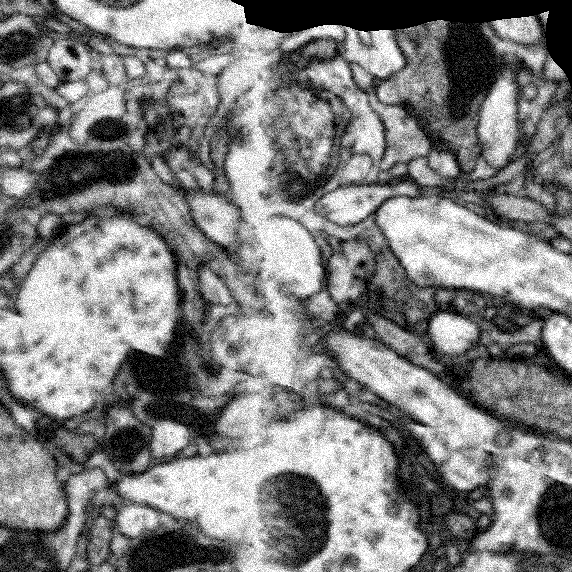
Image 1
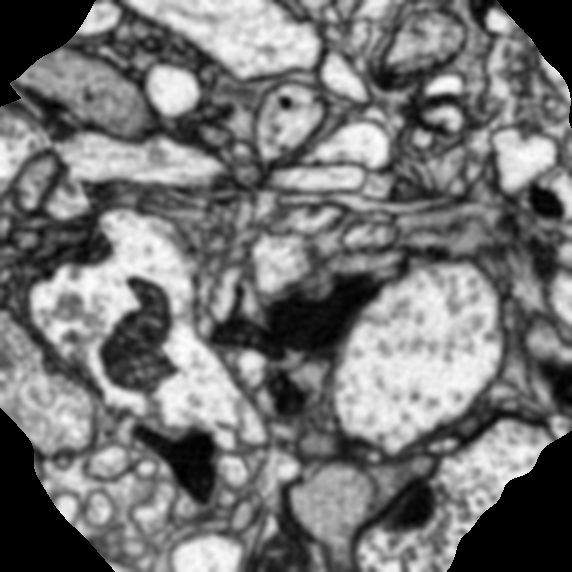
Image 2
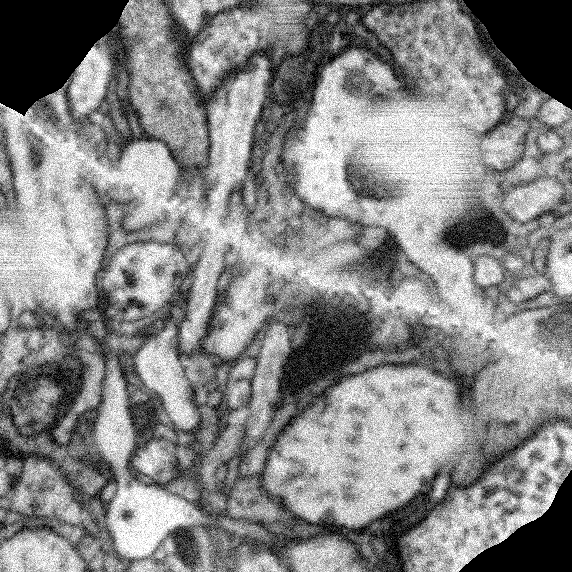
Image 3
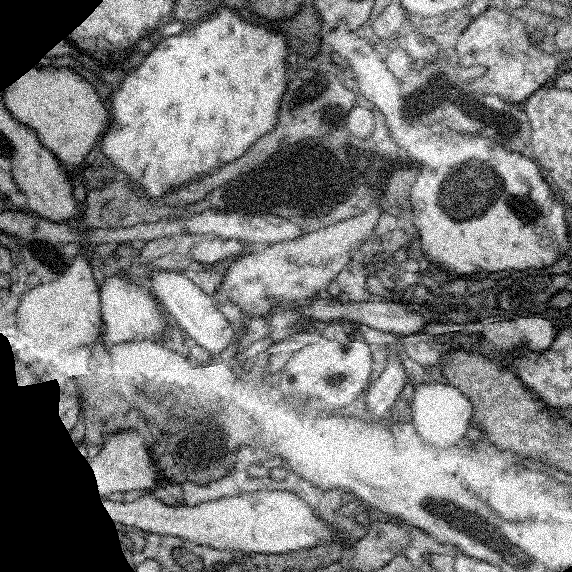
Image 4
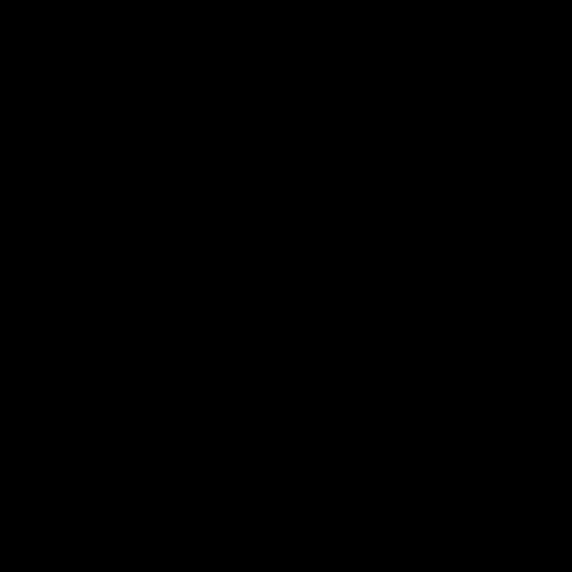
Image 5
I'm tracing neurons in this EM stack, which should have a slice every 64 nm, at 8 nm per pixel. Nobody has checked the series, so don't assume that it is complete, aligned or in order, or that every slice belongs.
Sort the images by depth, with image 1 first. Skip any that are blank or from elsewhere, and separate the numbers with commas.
1, 2, 3, 4

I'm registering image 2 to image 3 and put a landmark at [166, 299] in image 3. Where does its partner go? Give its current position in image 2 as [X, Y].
[303, 145]

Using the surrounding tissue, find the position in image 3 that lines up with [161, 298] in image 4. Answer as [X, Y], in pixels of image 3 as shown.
[178, 427]

